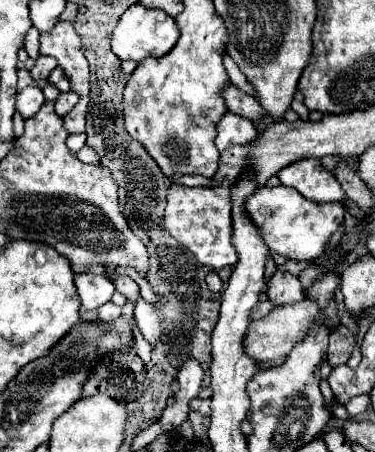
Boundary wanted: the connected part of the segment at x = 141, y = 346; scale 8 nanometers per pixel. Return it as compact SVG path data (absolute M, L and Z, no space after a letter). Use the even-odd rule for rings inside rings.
M132 322L132 330L134 330L134 350L136 350L136 354L140 354L142 362L150 362L150 354L152 354L150 344L146 344L146 342L144 342L144 338L142 338L140 330L136 328L136 324L134 324L134 322Z

